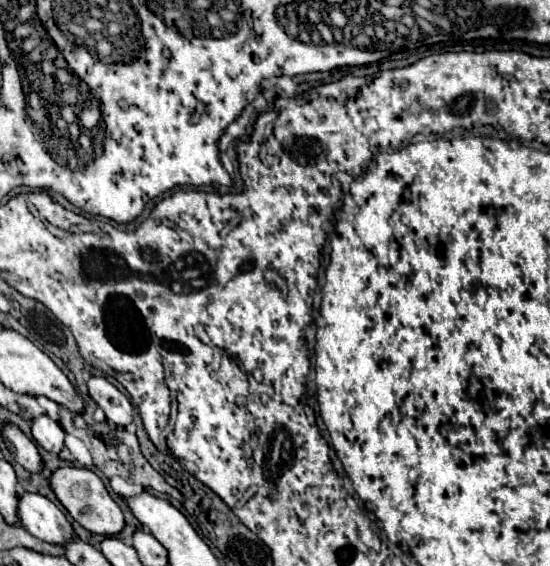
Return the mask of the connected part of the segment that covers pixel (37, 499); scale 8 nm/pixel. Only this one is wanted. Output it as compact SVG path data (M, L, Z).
M18 493L18 519L28 533L48 543L66 545L74 537L72 525L64 513L50 499L38 493Z

